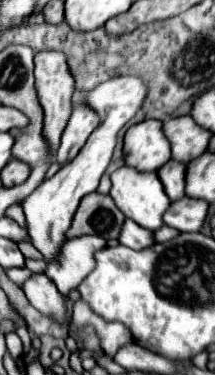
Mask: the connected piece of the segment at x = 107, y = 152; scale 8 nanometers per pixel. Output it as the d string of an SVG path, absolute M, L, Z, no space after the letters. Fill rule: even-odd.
M122 75L122 77L108 79L92 91L74 91L72 105L78 105L78 103L88 105L92 111L100 115L100 125L92 131L92 135L89 136L74 161L66 165L66 173L56 173L54 177L40 183L40 187L32 195L28 195L22 203L26 225L28 225L28 235L32 237L34 247L44 255L46 263L52 263L60 255L60 249L66 241L66 231L72 223L72 217L78 209L80 199L96 191L100 177L112 159L118 133L142 107L144 97L146 97L146 85L142 83L142 79L134 75Z

